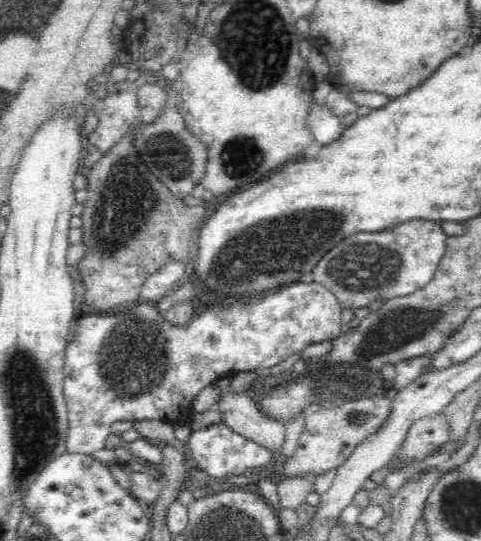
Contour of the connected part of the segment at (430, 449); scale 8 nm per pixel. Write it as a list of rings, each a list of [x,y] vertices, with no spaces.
[[[444,408],[434,414],[425,414],[414,419],[407,428],[401,443],[390,455],[385,469],[395,473],[399,469],[419,465],[439,453],[443,445],[451,442],[453,430]]]

